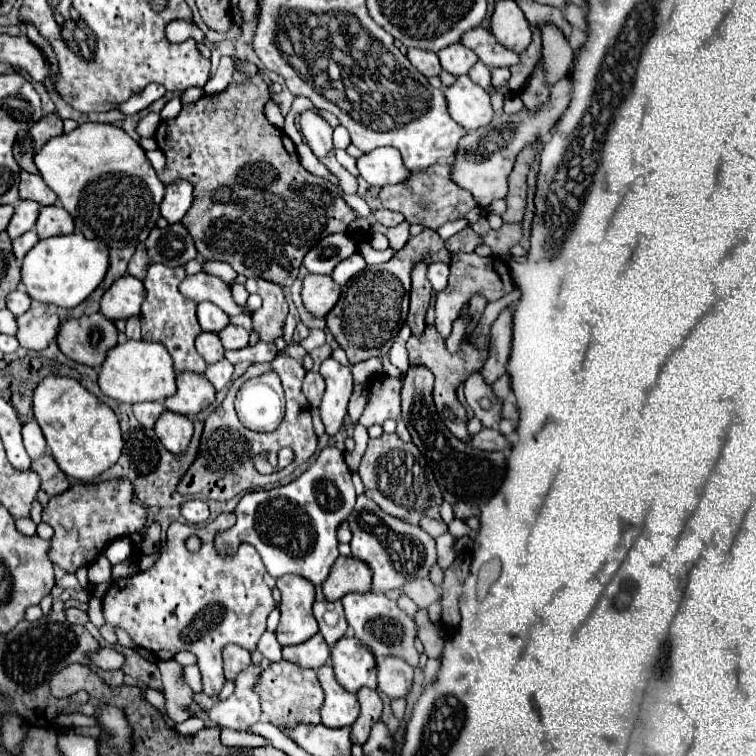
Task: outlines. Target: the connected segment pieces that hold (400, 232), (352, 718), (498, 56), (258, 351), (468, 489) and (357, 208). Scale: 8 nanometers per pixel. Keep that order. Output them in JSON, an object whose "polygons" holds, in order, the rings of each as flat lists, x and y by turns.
{"polygons":[[[406,220,395,227,385,227,379,223,371,226,372,232,383,233,389,239,389,243,395,251,399,251,407,243,407,239,410,237,409,229,410,224]],[[327,663,317,671,321,687,325,691,325,703,321,707,321,719,325,727,339,729,353,725,359,715,359,701,355,693,345,691,333,675,333,667]],[[483,27,465,33,461,43,475,51,479,61,483,61,487,67,513,67,519,63,519,55,507,47,501,47,501,43,497,43,497,39,493,39,493,35]],[[259,341,257,345,249,345,245,349,225,350,225,358,231,363,236,364,244,360,273,361,277,355,277,347,273,343]],[[421,365,409,367,401,389,403,421,407,423,413,443,419,447,423,457,427,457,429,465,433,467,435,479,441,487,445,501,453,505,457,519,465,521,467,517,479,515,479,503,481,501,487,503,499,491,501,479,505,479,505,453,479,451,459,441,455,435,451,435,451,431,443,425,443,421,437,415,433,403,433,383,435,383,435,375,429,373,427,367]],[[341,193,341,197,347,201,347,205,353,209,353,213,355,213,355,217,371,217,371,209,369,209,369,205,361,199,361,197,357,197,357,195,347,195,347,193]]]}

